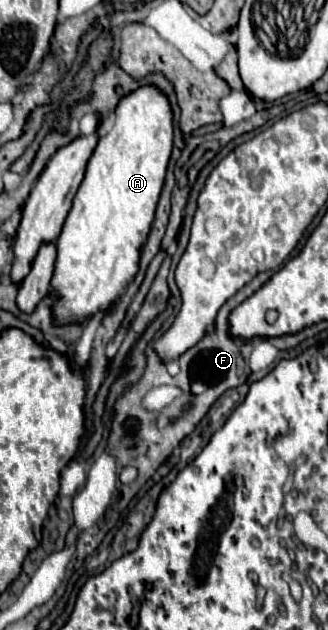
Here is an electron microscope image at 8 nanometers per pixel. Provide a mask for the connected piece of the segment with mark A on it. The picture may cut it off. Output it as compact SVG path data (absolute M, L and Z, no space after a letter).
M145 84L123 96L115 108L115 114L117 122L99 140L93 156L89 158L85 178L75 194L61 236L57 238L57 262L51 288L59 296L53 308L59 322L91 318L99 310L109 310L117 302L119 294L137 274L139 254L151 230L157 200L165 182L165 172L173 150L173 110L169 98L161 92L161 88Z

